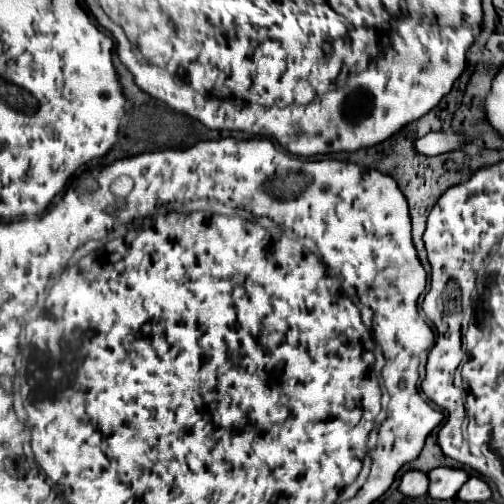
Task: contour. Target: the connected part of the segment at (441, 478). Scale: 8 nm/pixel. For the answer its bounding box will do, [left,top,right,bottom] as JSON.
[427,468,469,500]

